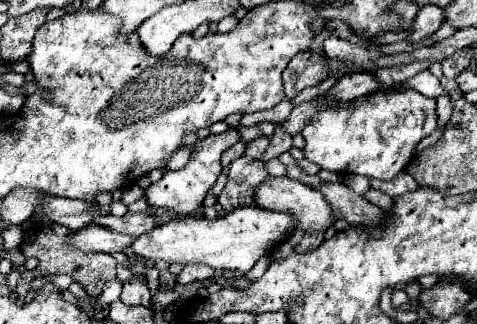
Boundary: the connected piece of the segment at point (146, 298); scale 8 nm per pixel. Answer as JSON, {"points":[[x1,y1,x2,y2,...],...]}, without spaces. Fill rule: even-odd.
{"points":[[131,278,129,282,125,282,123,292,121,292,121,300,129,306,133,306,133,304,151,306,151,296,149,296,147,282,141,280,141,278]]}

